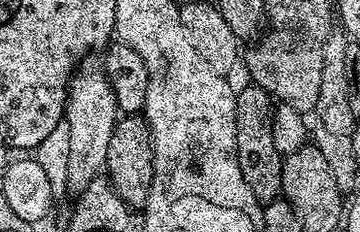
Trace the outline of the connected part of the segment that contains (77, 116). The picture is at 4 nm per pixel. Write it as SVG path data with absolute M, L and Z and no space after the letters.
M79 69L70 79L64 111L66 182L74 192L81 192L84 188L88 188L90 181L105 171L108 140L112 140L112 132L120 117L116 96L105 73L101 69L86 69Z

